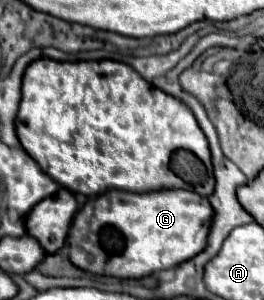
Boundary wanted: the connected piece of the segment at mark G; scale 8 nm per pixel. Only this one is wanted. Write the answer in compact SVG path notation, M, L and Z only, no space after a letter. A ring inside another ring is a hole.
M170 189L170 191L152 191L152 193L130 193L130 191L106 191L94 199L88 199L82 209L78 209L72 227L68 231L66 249L70 261L82 271L94 275L110 275L118 279L140 279L164 269L170 269L194 255L198 255L208 237L212 221L212 207L208 199L200 197L194 191Z

